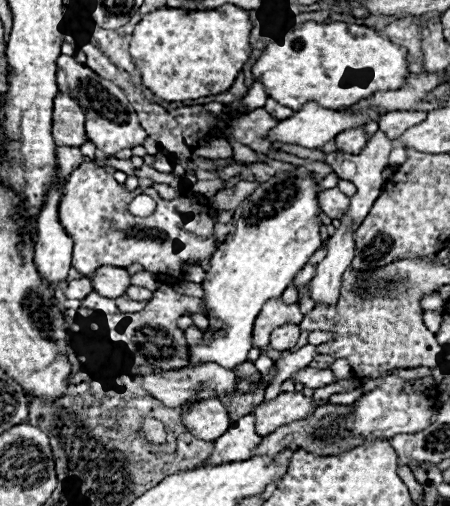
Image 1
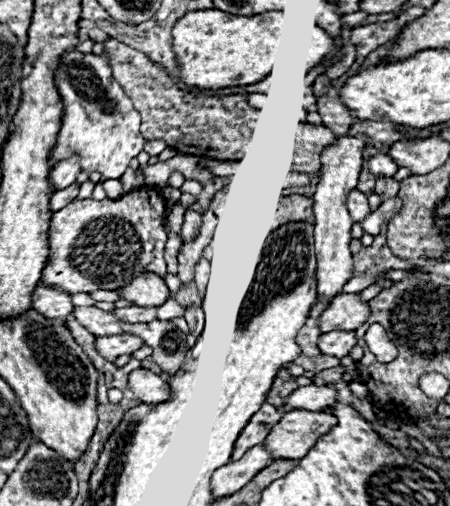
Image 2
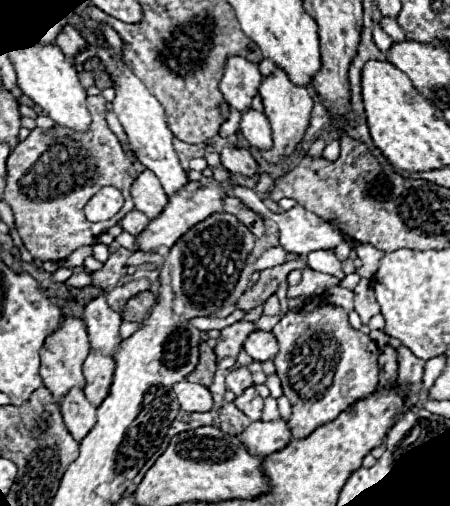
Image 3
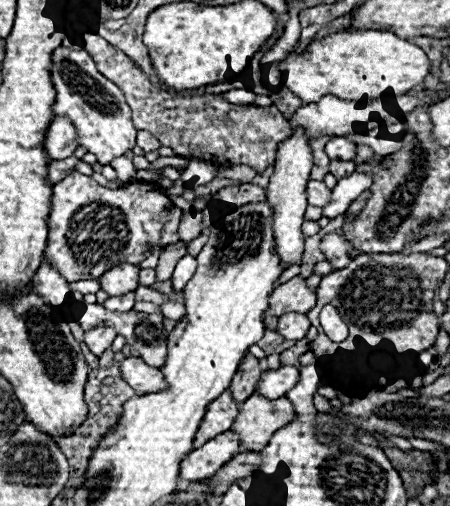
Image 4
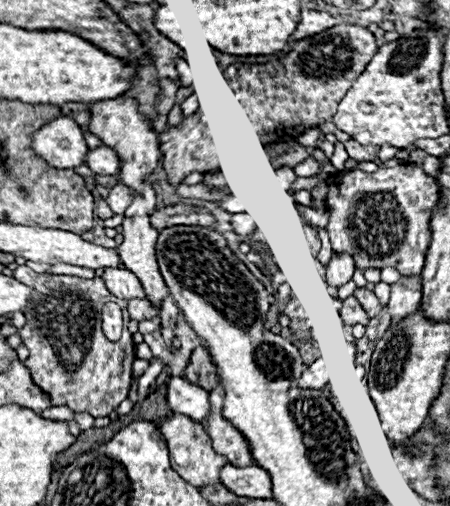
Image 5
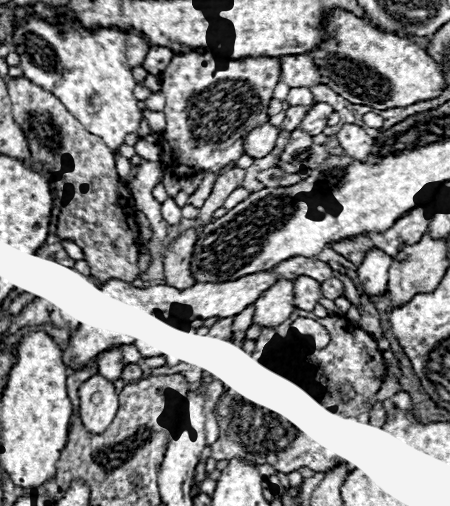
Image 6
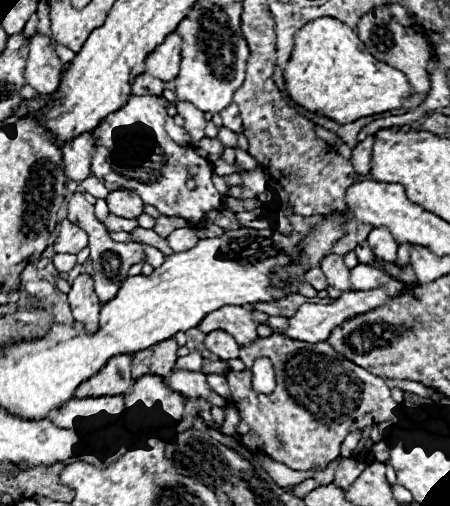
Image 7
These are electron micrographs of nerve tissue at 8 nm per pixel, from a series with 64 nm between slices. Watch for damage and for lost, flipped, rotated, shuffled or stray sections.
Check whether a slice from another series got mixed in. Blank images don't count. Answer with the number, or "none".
none

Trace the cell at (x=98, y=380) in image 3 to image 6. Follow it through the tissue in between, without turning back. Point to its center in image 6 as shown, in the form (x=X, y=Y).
(x=411, y=227)

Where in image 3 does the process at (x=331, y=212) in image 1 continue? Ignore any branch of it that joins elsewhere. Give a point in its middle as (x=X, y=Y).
(x=237, y=160)

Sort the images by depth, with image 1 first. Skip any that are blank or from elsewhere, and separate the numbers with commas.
1, 7, 4, 2, 6, 5, 3

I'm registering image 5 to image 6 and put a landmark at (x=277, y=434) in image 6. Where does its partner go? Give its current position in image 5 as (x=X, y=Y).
(x=52, y=324)

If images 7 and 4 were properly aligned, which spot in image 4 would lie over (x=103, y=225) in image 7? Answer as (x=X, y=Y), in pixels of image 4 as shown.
(x=115, y=311)

